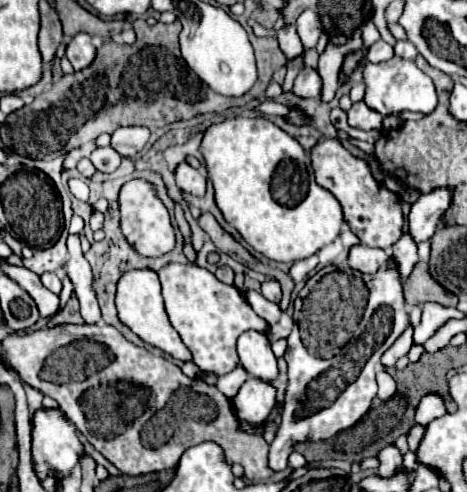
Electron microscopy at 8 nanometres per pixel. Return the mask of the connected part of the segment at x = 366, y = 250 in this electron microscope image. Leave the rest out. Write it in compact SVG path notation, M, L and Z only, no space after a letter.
M358 244L350 250L350 266L362 274L374 274L380 266L384 266L390 260L390 256L380 248L370 248L364 244Z

